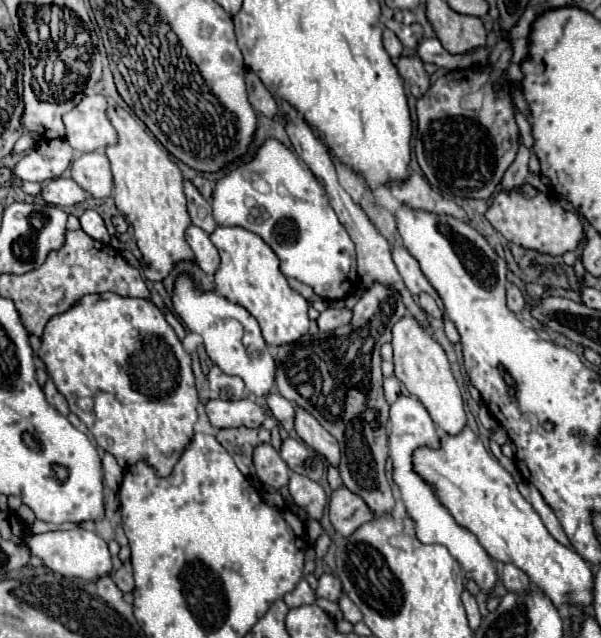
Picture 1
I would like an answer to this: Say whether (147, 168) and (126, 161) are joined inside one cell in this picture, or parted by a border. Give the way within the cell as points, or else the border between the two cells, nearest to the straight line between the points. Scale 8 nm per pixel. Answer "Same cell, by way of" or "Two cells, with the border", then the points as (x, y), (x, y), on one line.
Same cell, by way of (136, 168)

